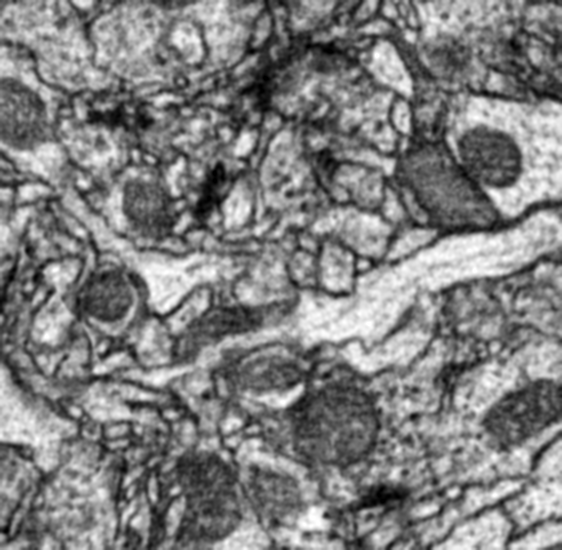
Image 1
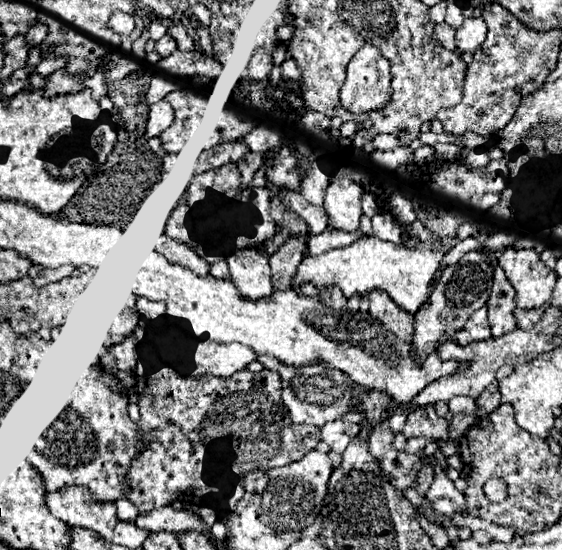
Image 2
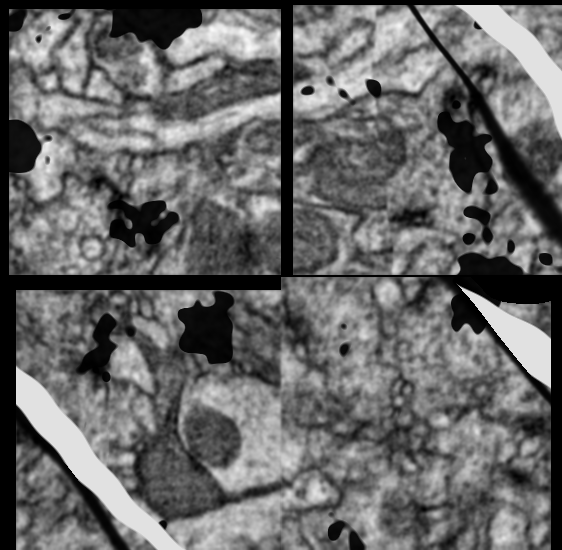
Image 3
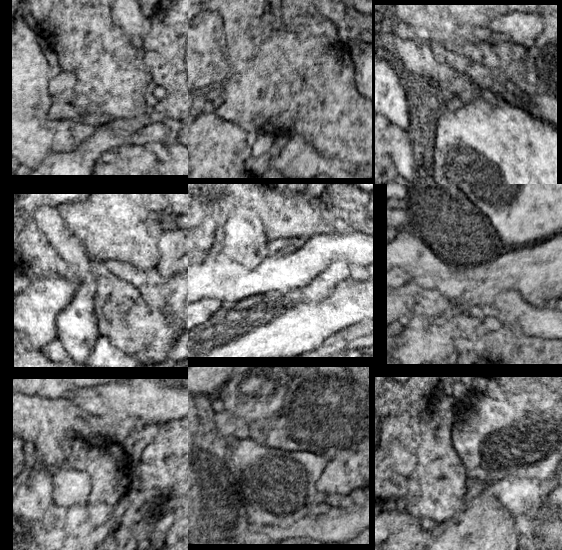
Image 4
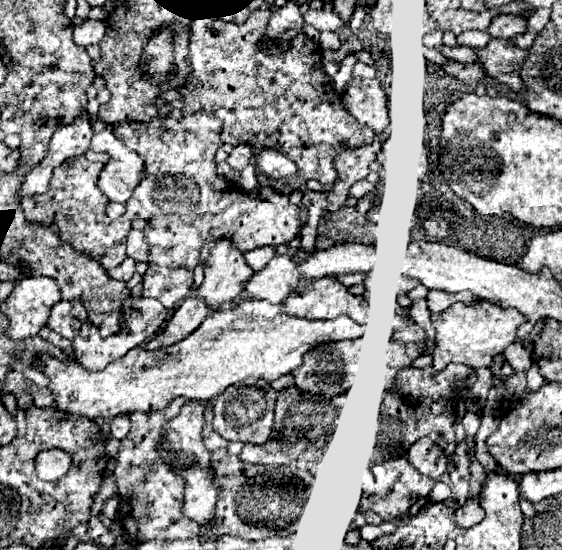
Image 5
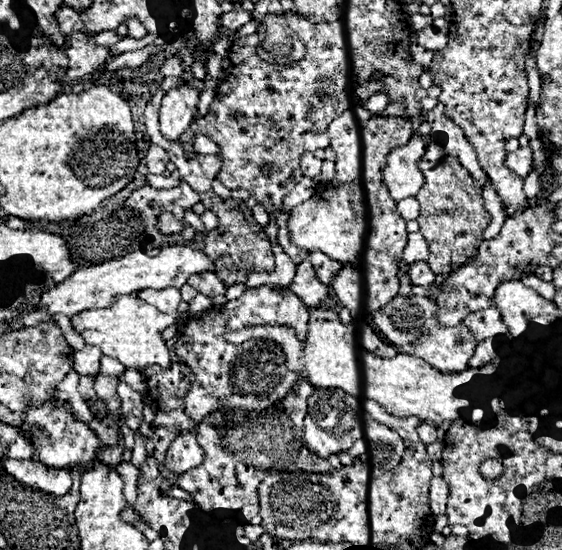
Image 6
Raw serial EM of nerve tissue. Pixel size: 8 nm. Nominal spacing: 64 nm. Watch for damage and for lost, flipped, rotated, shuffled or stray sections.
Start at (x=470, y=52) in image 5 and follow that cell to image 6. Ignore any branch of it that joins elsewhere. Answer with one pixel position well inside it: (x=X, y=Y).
(x=125, y=45)

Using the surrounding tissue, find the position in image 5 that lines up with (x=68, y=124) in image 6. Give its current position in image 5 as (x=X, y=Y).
(x=500, y=127)

